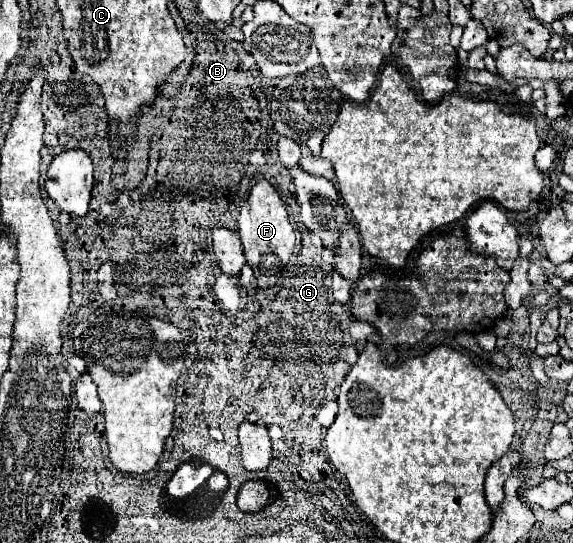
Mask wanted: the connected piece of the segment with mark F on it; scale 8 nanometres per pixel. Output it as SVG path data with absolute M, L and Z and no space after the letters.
M260 180L250 190L250 196L238 216L238 234L242 238L246 264L254 270L258 288L274 286L278 282L282 266L288 264L290 256L294 254L296 236L294 236L294 228L288 220L286 204L282 202L278 190L268 180Z

